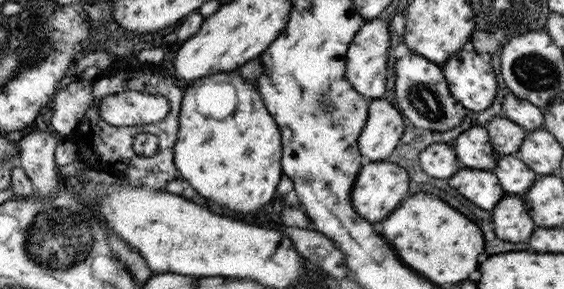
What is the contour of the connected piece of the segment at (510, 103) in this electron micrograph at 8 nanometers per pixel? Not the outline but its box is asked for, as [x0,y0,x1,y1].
[502,92,543,132]

